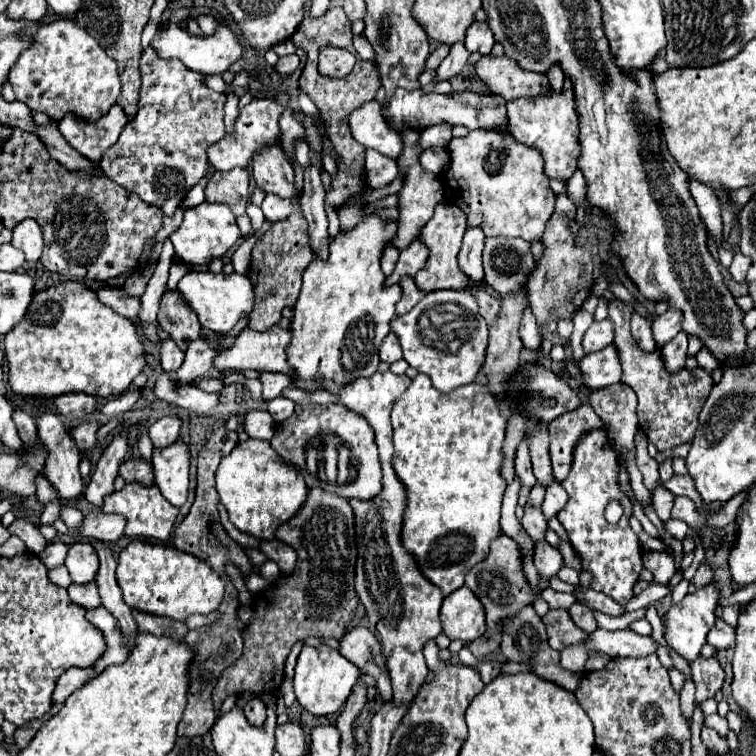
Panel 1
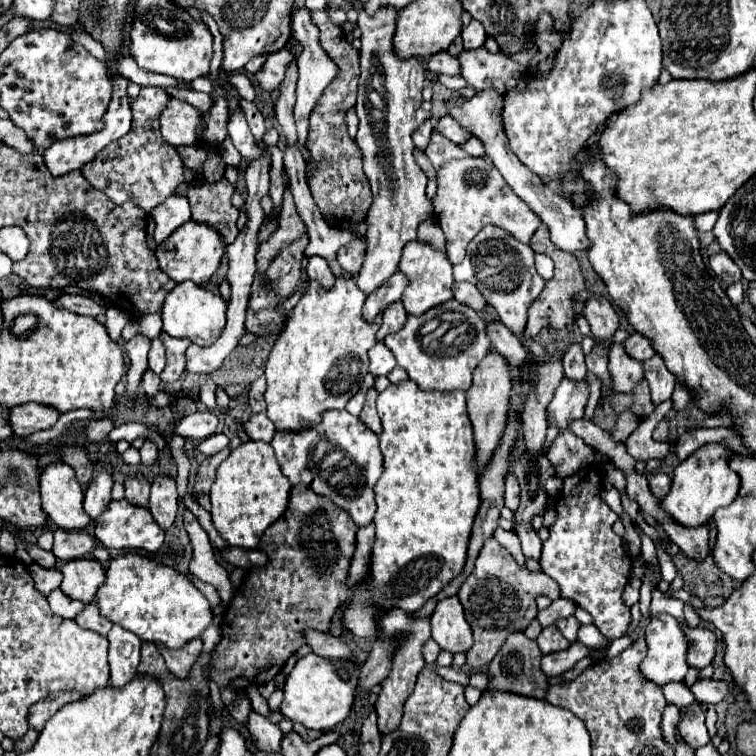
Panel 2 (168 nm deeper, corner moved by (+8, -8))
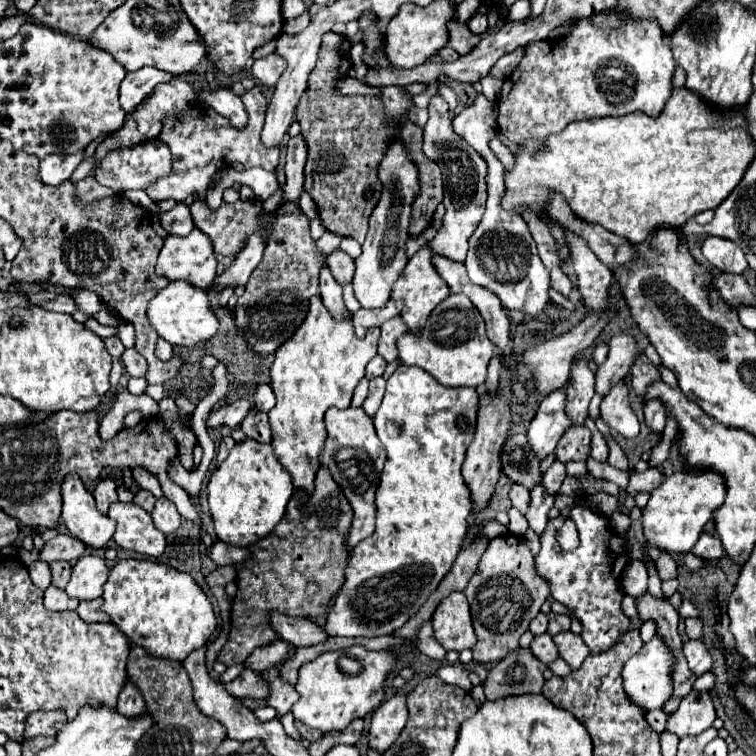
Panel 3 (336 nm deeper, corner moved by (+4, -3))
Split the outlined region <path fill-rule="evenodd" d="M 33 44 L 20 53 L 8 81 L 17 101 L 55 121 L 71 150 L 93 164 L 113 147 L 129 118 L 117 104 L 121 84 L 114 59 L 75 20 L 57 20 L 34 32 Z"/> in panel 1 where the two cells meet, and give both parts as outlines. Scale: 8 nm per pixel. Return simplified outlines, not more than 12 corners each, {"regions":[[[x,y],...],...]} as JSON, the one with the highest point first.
{"regions":[[[75,20],[40,26],[8,81],[56,123],[102,120],[114,59]],[[114,104],[98,122],[67,114],[56,124],[71,150],[96,165],[129,118]]]}

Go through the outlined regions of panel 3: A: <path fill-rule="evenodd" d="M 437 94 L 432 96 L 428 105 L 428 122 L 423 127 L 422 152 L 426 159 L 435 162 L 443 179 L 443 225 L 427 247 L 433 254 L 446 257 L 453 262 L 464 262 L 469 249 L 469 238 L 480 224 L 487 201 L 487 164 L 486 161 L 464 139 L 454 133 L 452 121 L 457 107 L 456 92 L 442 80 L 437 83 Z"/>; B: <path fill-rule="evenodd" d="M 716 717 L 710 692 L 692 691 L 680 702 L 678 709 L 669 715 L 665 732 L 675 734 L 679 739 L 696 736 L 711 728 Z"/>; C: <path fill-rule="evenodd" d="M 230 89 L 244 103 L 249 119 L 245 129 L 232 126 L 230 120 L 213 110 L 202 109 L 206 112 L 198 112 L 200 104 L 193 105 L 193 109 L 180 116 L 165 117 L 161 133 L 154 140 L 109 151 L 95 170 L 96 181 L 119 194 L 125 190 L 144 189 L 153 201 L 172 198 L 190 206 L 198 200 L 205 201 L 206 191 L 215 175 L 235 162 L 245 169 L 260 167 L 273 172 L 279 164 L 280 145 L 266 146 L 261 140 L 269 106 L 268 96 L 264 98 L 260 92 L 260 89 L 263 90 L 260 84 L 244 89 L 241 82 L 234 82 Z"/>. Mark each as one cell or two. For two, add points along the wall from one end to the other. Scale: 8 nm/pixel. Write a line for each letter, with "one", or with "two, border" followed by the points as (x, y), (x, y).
A: two, border (437, 94), (447, 104), (447, 109), (452, 117)
B: one
C: two, border (155, 139), (161, 141), (169, 150), (171, 167), (168, 173), (158, 177), (144, 189)

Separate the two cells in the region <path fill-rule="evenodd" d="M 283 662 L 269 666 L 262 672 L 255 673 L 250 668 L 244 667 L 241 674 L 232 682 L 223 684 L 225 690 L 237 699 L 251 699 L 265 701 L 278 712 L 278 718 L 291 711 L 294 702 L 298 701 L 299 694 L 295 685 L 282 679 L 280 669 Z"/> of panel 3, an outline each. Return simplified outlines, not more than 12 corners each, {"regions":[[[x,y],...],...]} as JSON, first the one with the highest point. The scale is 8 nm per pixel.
{"regions":[[[283,662],[269,666],[259,676],[268,684],[265,704],[278,718],[291,711],[299,694],[282,679]],[[244,667],[223,686],[237,699],[265,701],[268,684]]]}

